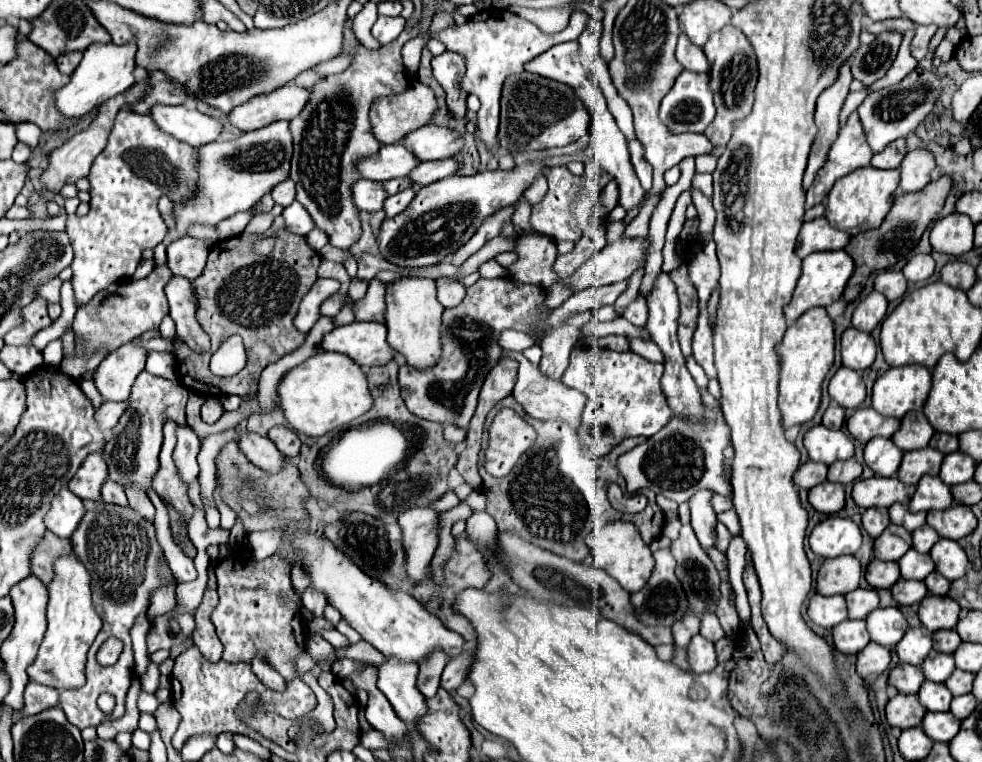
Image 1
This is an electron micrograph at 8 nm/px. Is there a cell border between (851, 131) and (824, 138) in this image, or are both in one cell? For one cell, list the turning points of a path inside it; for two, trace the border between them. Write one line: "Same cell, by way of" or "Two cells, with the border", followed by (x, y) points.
Two cells, with the border (806, 191), (813, 184), (818, 170), (824, 167), (830, 146), (838, 137), (840, 125)

